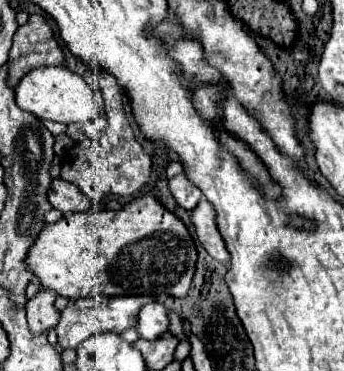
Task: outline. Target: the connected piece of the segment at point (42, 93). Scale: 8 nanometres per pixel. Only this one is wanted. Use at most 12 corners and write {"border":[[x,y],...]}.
{"border":[[64,66],[28,72],[16,104],[62,124],[96,116],[94,90]]}

